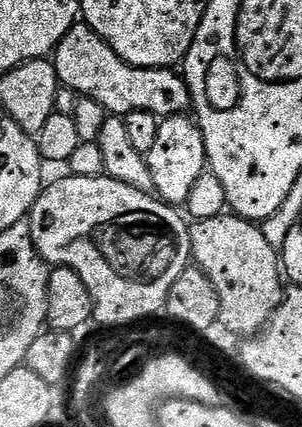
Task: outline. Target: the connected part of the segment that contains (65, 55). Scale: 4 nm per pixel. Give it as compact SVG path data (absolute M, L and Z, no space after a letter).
M76 22L69 34L61 38L53 53L53 63L62 87L73 89L79 96L93 98L93 102L101 102L108 114L124 117L145 110L166 118L184 115L192 107L187 81L178 71L138 68L125 62L86 22Z

